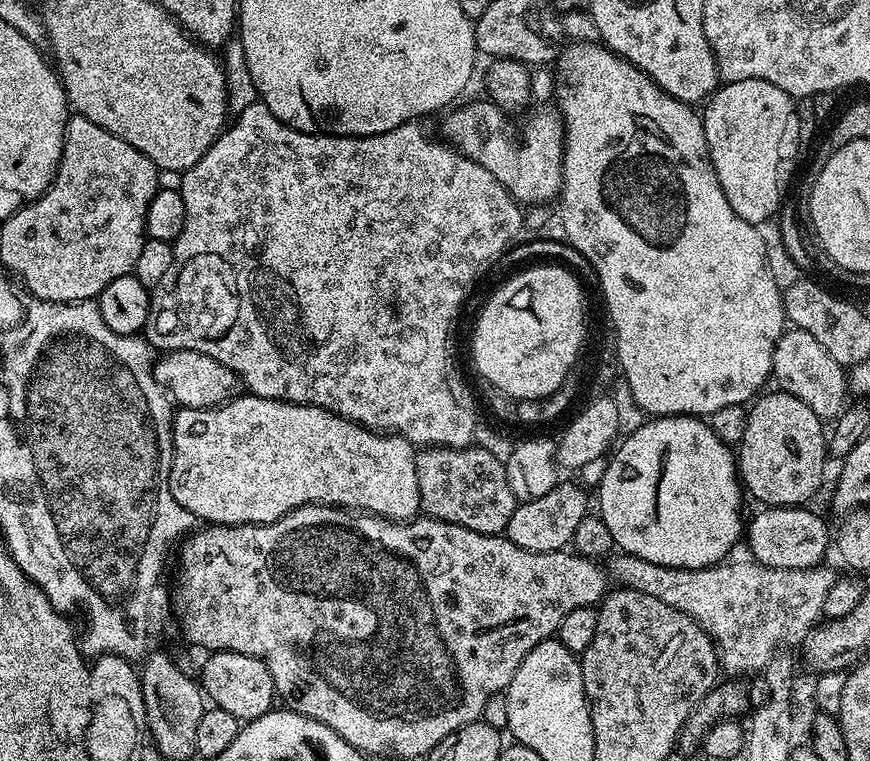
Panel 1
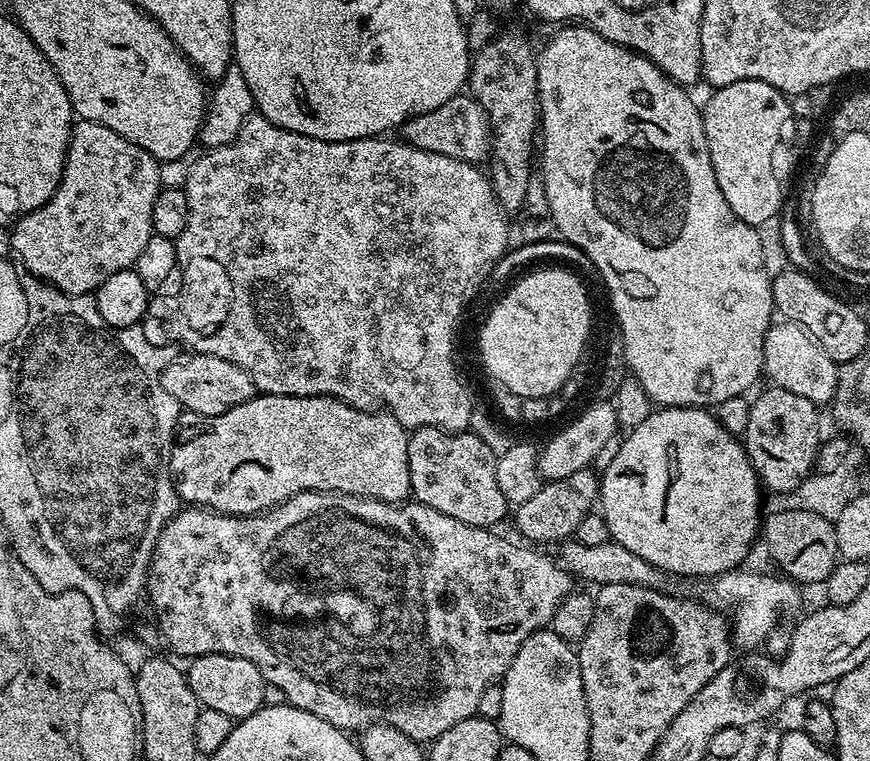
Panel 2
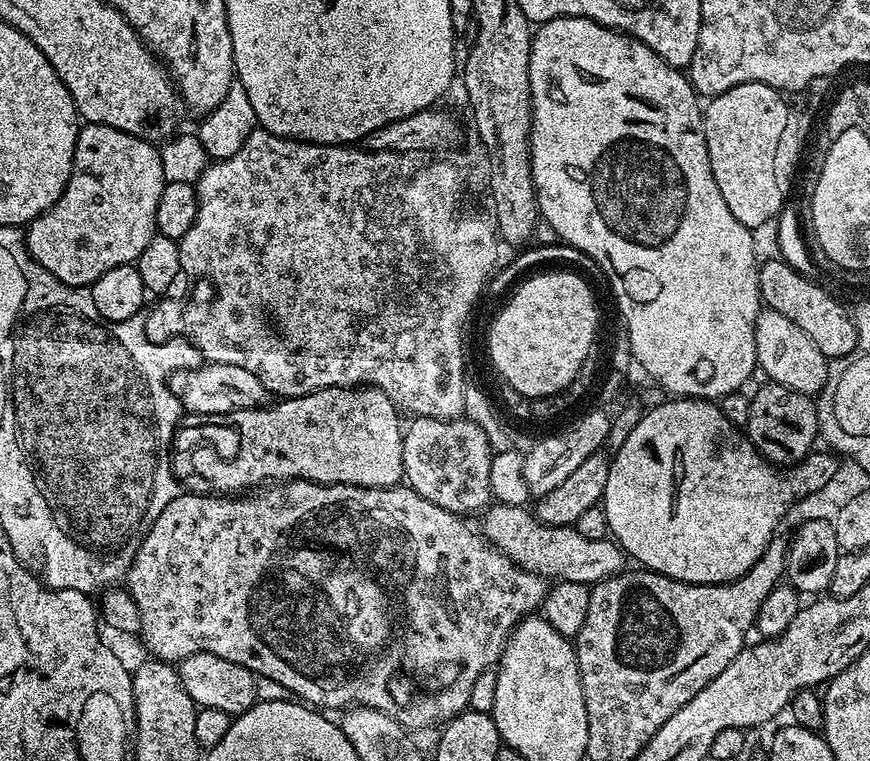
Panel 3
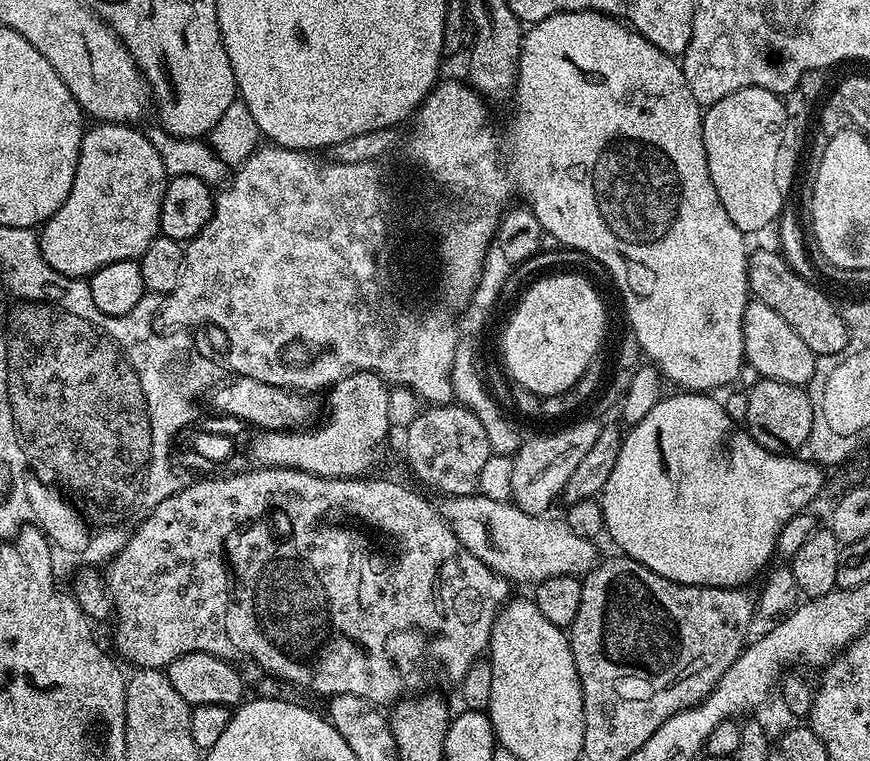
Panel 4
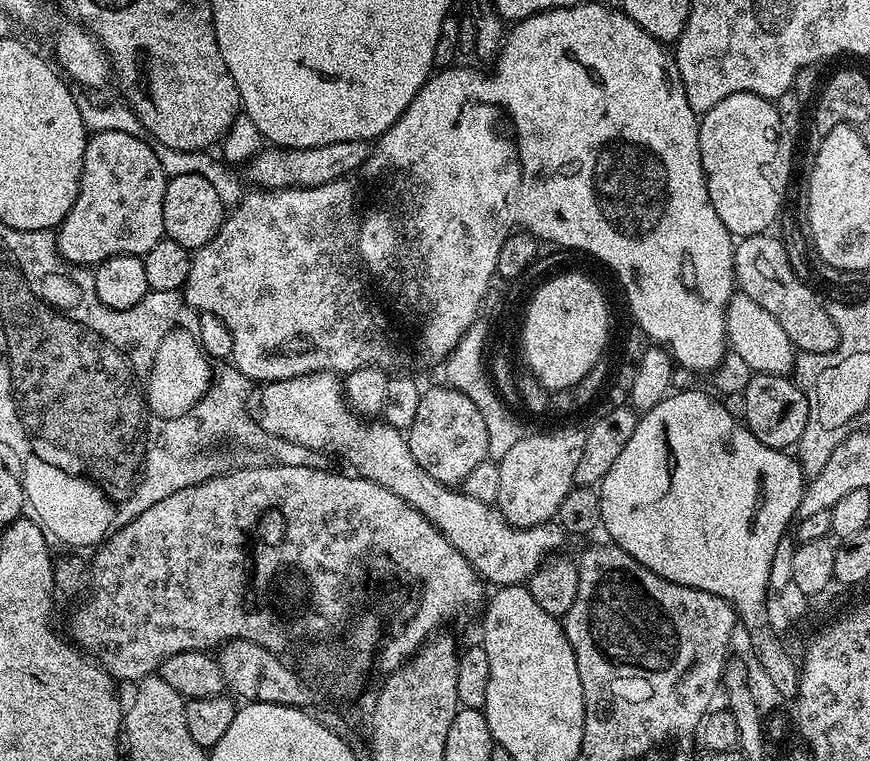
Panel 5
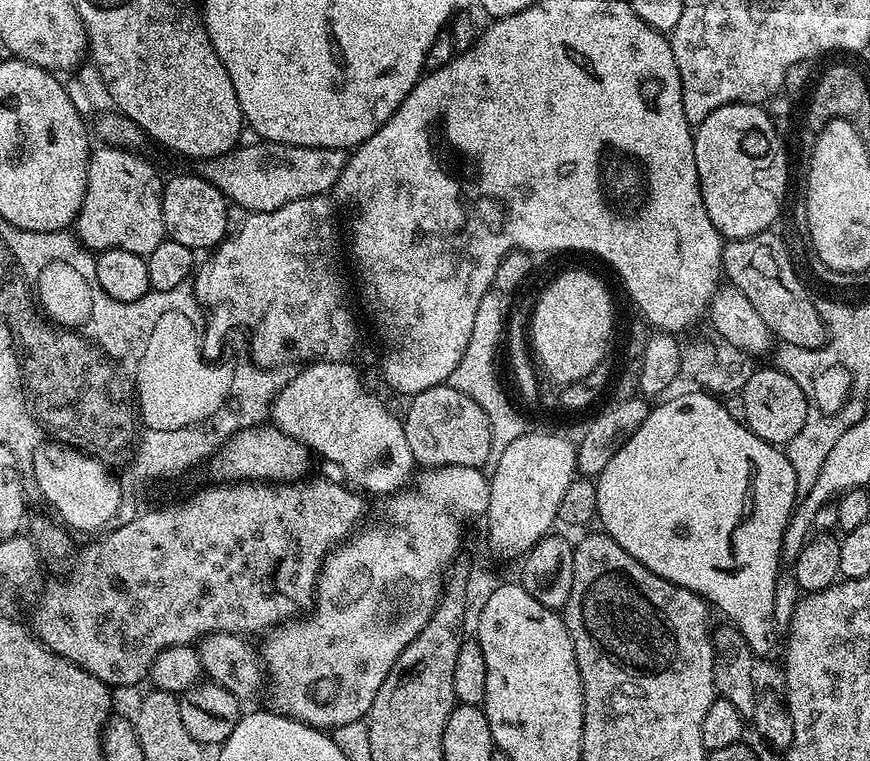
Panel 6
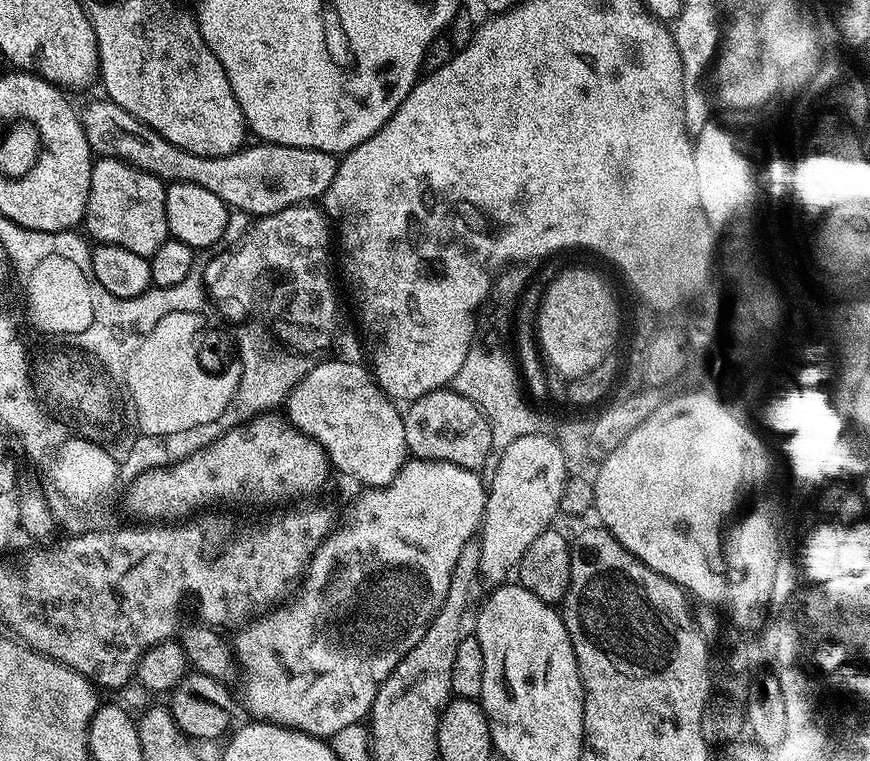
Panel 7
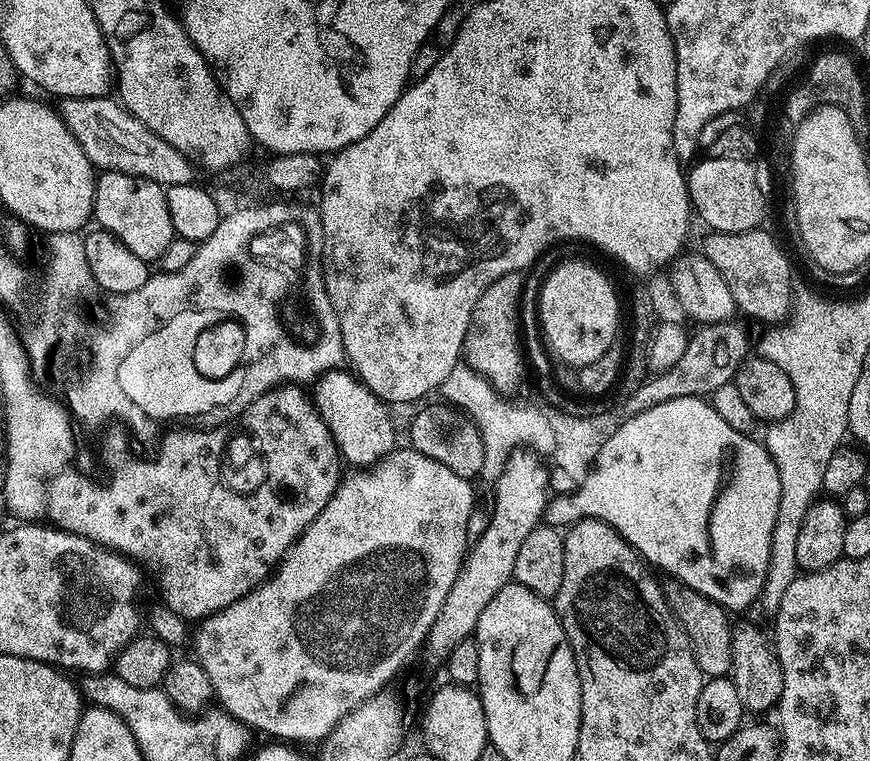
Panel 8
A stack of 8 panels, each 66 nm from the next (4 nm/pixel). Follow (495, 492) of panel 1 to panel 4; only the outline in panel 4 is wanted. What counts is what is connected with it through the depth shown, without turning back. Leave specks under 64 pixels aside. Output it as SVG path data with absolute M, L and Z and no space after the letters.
M459 402L446 404L433 404L425 407L425 412L420 412L408 424L408 433L404 436L404 452L408 455L408 464L412 472L428 488L440 492L445 496L470 496L479 489L482 466L494 455L490 446L490 438L486 438L486 430L482 422L474 418L469 408Z

